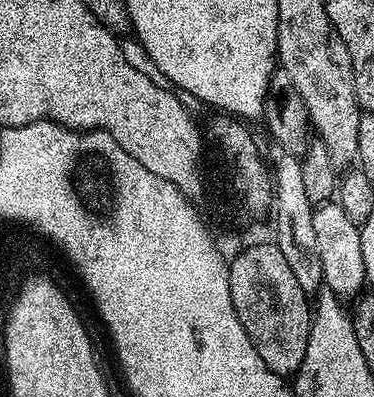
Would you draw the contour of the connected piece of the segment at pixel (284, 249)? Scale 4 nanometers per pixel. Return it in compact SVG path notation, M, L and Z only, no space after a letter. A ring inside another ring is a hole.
M276 152L273 161L273 214L275 213L274 244L279 246L281 255L285 255L285 263L301 283L301 291L315 295L324 288L323 272L321 271L321 254L317 251L317 238L313 231L313 215L315 210L309 195L305 195L305 182L301 176L303 166L300 158L288 153Z

